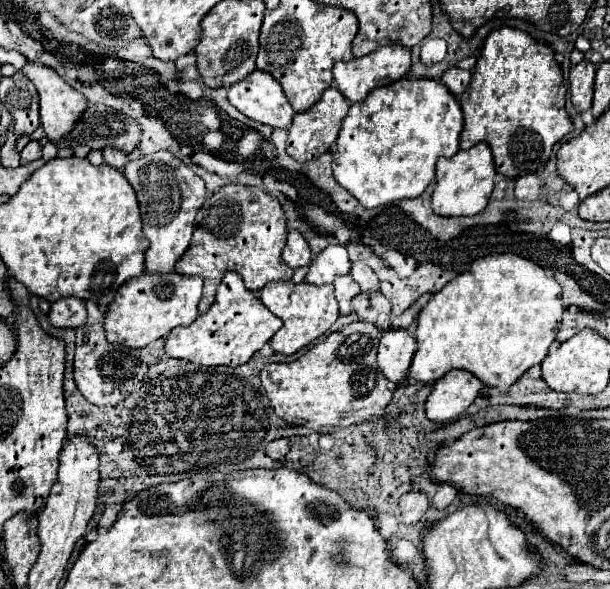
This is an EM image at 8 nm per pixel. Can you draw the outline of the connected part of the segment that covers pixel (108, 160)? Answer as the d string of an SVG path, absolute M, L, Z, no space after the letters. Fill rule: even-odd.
M103 148L103 158L105 158L105 164L121 170L125 164L127 164L127 154L121 152L121 150L115 150L115 148Z

